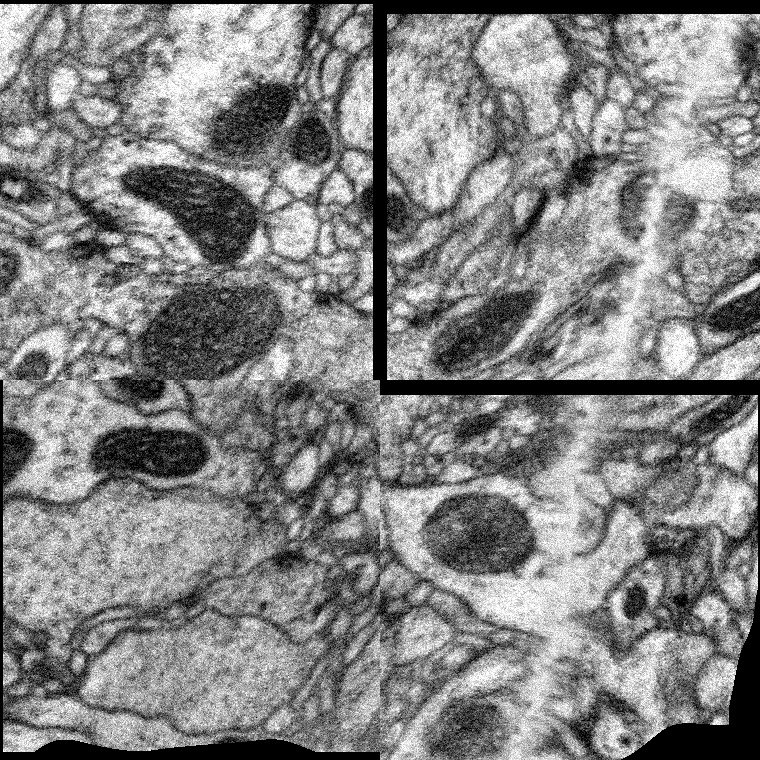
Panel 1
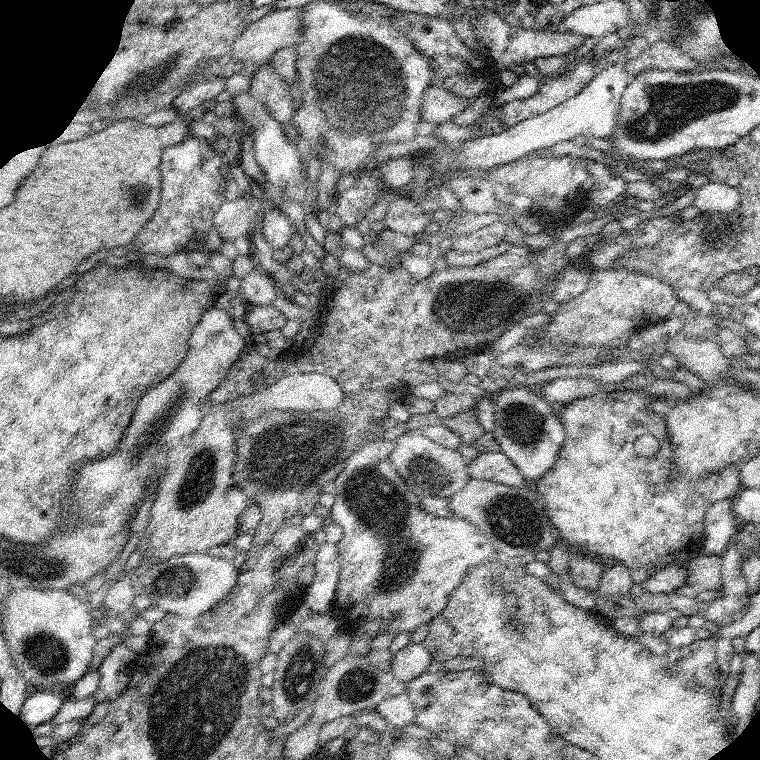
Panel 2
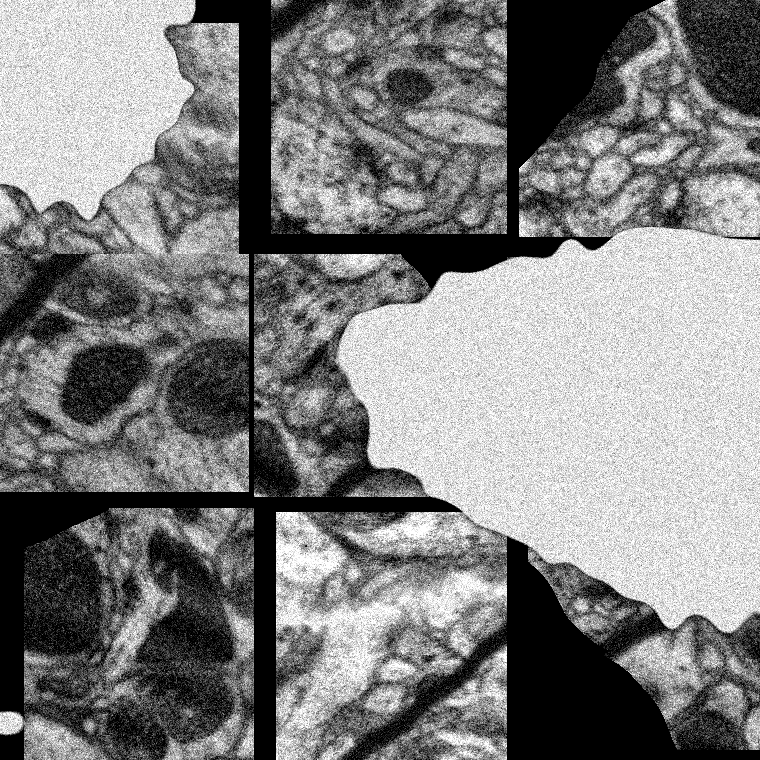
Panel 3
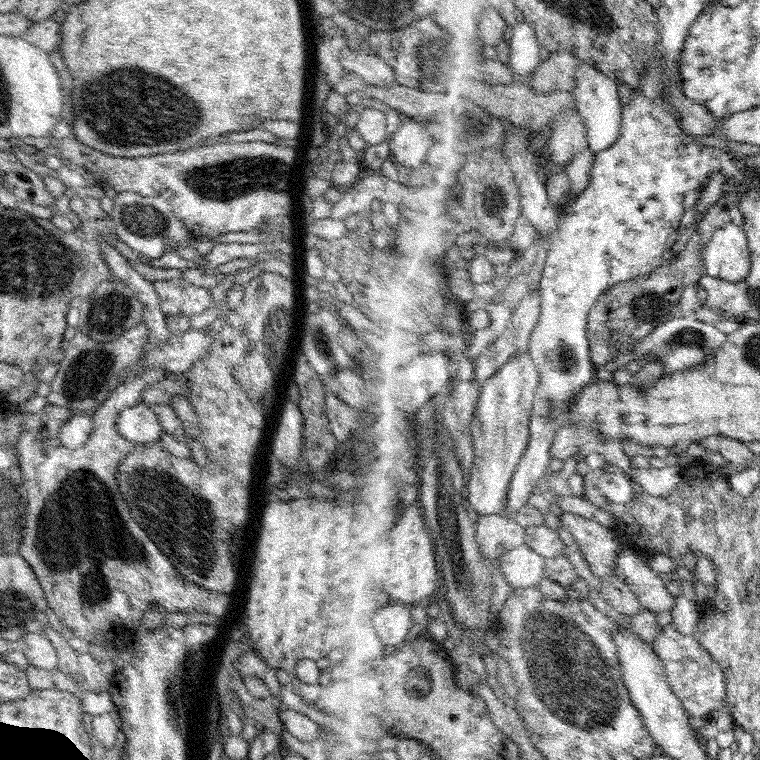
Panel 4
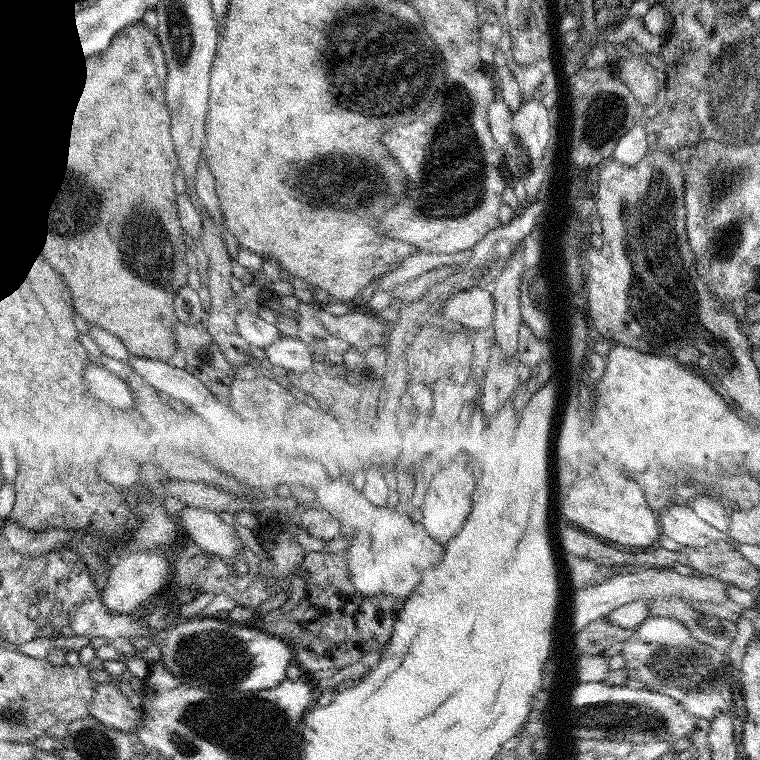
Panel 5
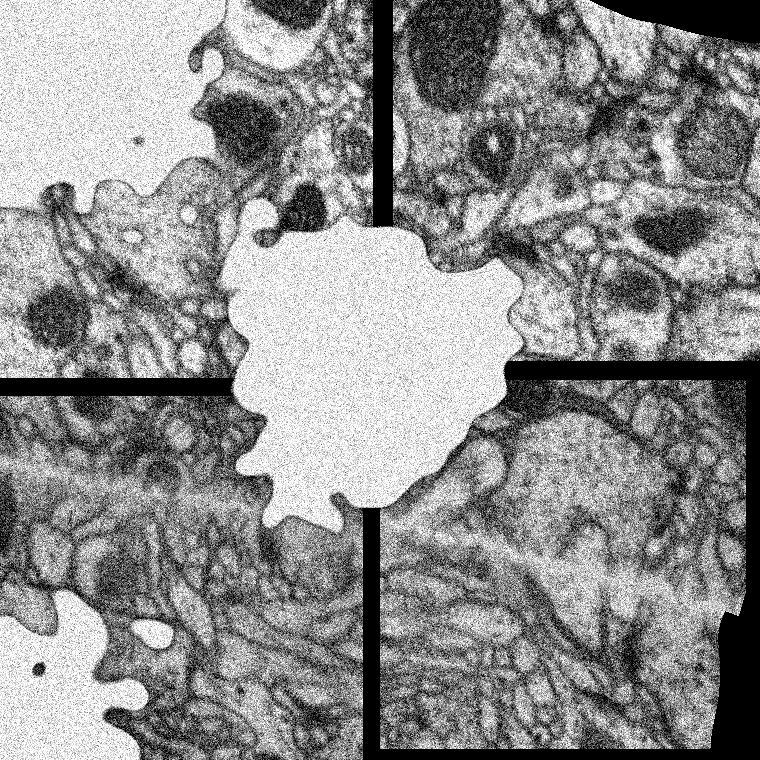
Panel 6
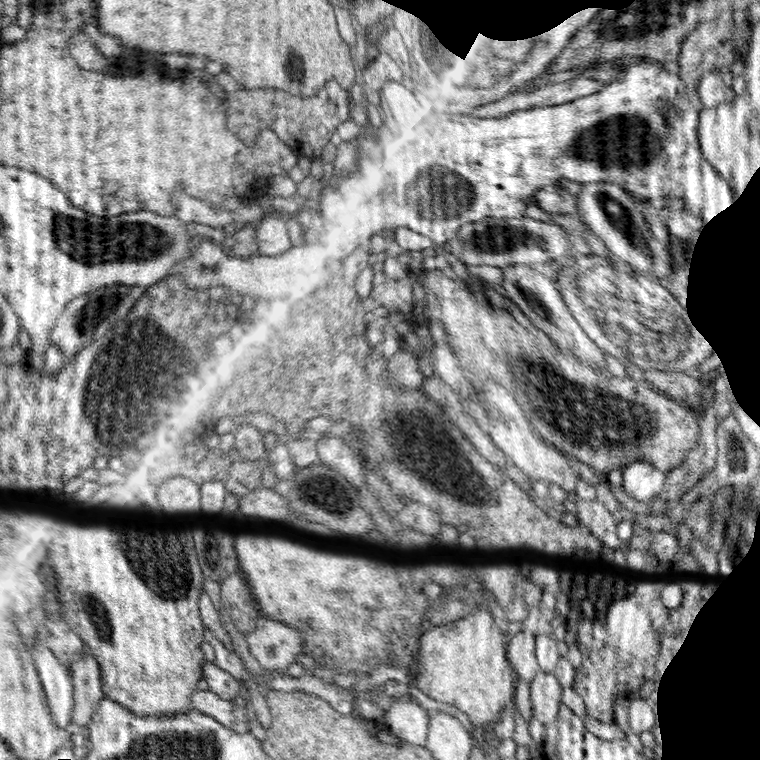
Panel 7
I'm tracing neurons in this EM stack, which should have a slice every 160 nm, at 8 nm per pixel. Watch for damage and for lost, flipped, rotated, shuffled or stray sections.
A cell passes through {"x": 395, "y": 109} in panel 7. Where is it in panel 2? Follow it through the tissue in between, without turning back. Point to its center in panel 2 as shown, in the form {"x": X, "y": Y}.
{"x": 258, "y": 40}

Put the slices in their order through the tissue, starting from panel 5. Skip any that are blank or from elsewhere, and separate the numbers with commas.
5, 3, 4, 6, 2, 1, 7

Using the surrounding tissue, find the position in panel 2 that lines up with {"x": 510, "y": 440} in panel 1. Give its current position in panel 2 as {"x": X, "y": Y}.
{"x": 449, "y": 169}

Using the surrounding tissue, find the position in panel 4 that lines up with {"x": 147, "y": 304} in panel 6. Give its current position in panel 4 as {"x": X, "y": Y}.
{"x": 338, "y": 66}

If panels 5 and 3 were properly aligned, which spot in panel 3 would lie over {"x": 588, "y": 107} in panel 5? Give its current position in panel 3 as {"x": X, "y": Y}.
{"x": 281, "y": 474}

